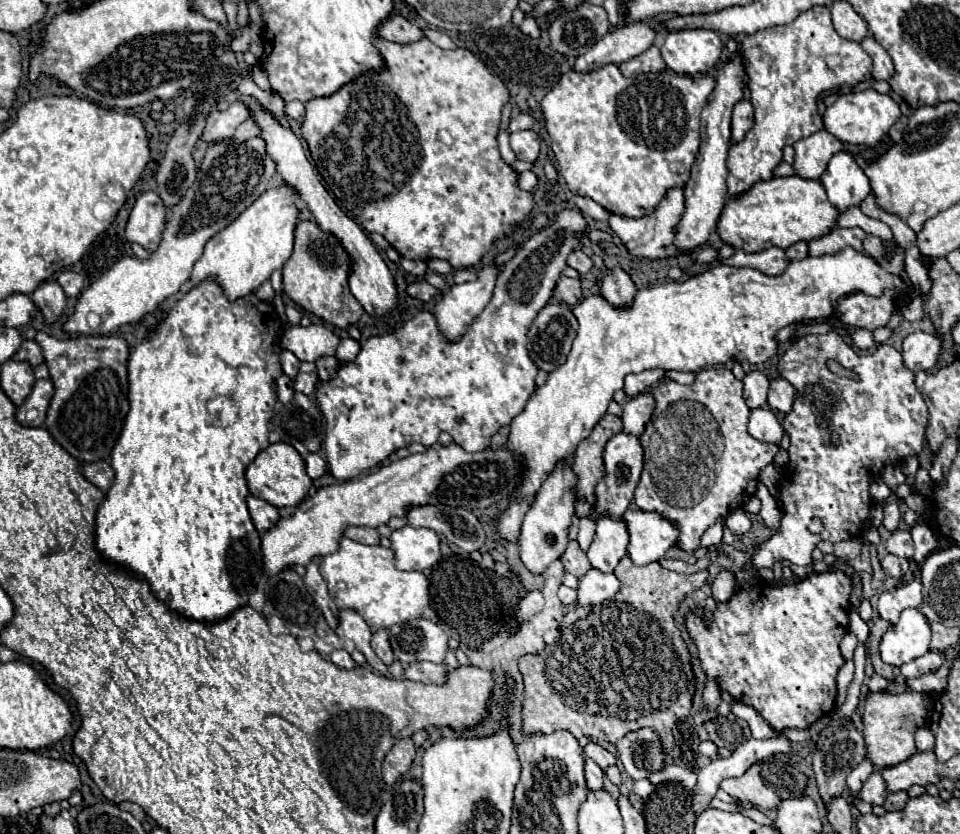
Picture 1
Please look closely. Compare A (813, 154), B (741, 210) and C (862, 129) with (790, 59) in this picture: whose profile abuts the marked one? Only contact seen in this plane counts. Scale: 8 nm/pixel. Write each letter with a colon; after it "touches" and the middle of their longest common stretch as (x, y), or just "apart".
A: touches (808, 136)
B: touches (752, 185)
C: touches (821, 122)

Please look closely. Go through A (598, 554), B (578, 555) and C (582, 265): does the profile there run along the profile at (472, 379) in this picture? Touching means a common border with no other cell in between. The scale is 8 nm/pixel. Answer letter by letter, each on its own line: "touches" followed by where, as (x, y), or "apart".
A: apart
B: apart
C: touches (568, 255)

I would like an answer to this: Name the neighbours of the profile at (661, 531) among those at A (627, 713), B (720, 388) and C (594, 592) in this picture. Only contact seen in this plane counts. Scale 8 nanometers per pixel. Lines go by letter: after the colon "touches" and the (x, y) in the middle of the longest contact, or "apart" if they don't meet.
A: touches (640, 565)
B: touches (663, 518)
C: apart

